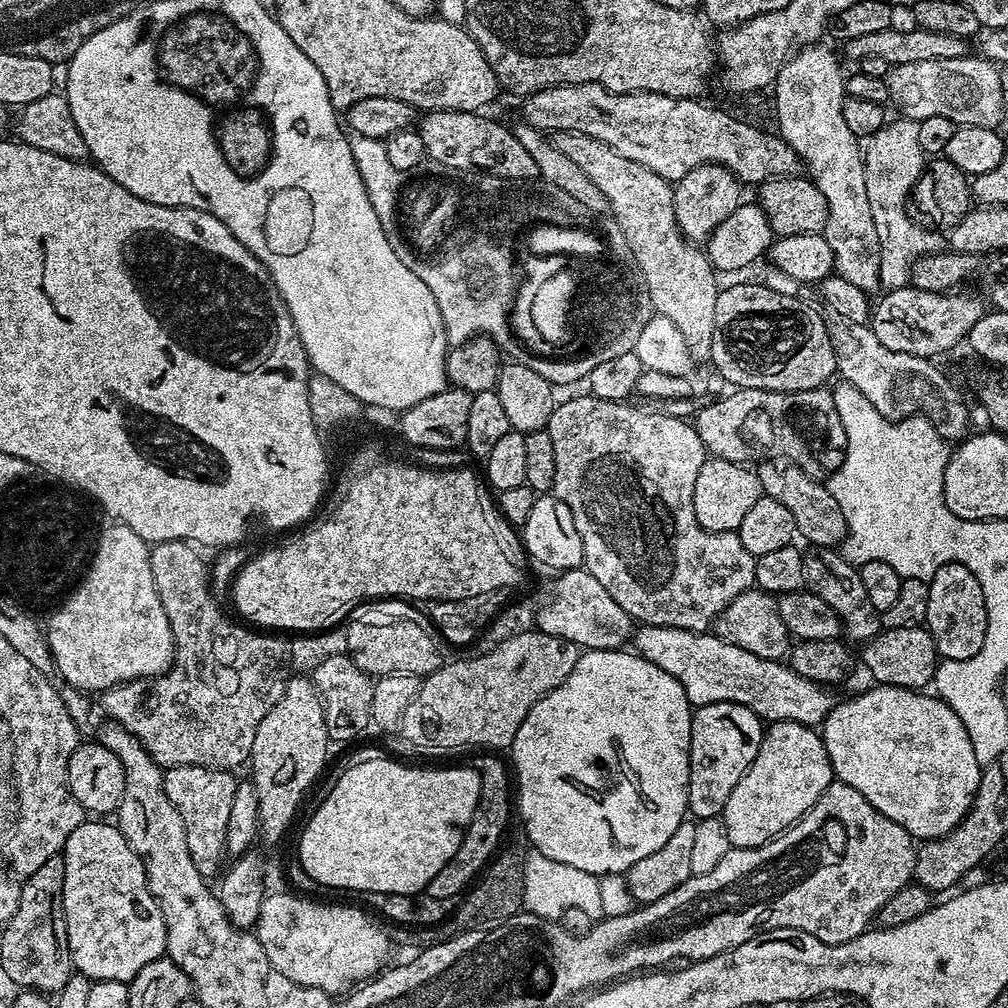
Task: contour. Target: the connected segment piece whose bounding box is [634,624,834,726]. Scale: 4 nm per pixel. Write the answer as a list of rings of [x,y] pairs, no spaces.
[[[645,624],[635,629],[634,648],[646,662],[654,662],[658,670],[666,670],[670,678],[677,680],[686,690],[686,698],[693,706],[730,702],[754,710],[754,714],[764,722],[793,720],[799,724],[820,726],[834,705],[834,698],[828,693],[831,691],[825,685],[802,678],[802,674],[798,674],[787,663],[758,658],[758,654],[750,654],[750,650],[742,650],[742,646],[734,646],[715,634],[678,630],[674,626]]]

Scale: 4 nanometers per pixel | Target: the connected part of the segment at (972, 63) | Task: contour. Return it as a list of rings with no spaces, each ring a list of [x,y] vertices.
[[[976,54],[959,56],[953,60],[897,64],[886,79],[891,103],[896,103],[907,119],[917,122],[937,116],[950,118],[958,126],[973,124],[996,128],[1006,112],[1002,102],[1000,68],[991,60]]]

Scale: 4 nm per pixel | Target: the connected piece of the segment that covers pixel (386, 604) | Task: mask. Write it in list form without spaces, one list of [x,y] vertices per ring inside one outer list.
[[[385,598],[365,602],[354,609],[346,621],[347,655],[361,670],[373,678],[382,676],[426,677],[437,672],[446,662],[446,642],[440,631],[419,607],[409,601]]]

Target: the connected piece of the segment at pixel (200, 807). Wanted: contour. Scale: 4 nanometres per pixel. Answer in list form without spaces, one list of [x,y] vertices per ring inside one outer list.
[[[193,764],[169,768],[164,774],[166,798],[170,798],[178,814],[182,814],[186,846],[190,846],[190,858],[194,858],[198,874],[205,878],[212,878],[216,871],[219,873],[226,860],[226,826],[230,822],[230,805],[234,803],[234,790],[238,783],[237,777],[232,776],[235,775],[223,768],[207,768]]]

